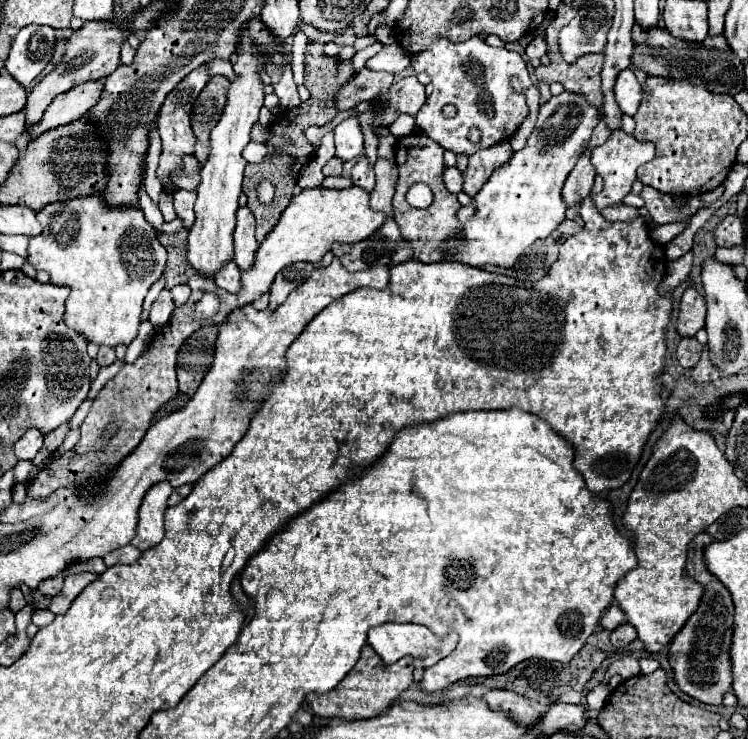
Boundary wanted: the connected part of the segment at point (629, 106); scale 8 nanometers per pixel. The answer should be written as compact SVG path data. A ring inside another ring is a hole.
M625 69L619 73L617 77L617 85L615 85L615 99L621 107L621 111L625 115L635 115L637 113L637 107L641 103L641 85L639 81L635 79L633 71L631 69Z

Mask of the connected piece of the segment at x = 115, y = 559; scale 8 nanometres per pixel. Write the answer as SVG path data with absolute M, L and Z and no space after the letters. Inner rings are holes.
M125 545L125 547L121 547L121 549L115 549L115 551L107 553L107 555L103 557L103 561L105 561L107 567L111 567L111 565L119 565L119 563L125 563L125 565L127 565L127 563L135 563L139 557L141 557L141 551L139 551L137 547Z

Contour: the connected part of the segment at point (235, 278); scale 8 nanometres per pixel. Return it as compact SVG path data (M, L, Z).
M231 261L229 265L225 265L225 269L221 269L221 273L217 273L215 283L229 293L239 293L241 291L241 281L239 279L241 279L241 273L239 273L237 265Z

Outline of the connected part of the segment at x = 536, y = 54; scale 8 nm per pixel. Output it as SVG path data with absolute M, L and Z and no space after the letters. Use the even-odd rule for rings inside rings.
M535 37L535 39L529 43L525 55L527 55L527 59L541 59L541 57L545 55L545 51L547 51L545 39L543 39L543 37Z

